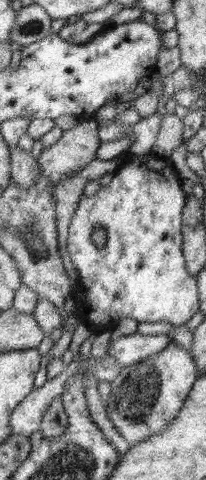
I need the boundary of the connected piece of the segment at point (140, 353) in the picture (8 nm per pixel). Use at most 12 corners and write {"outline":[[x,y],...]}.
{"outline":[[137,331],[112,339],[108,353],[127,366],[160,352],[169,334]]}

